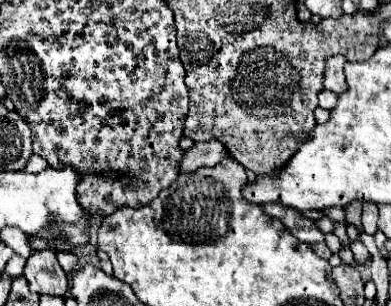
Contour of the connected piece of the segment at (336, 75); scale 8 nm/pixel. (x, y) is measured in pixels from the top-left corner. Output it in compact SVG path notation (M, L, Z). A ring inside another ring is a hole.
M331 56L325 62L325 88L335 92L335 94L343 94L347 92L347 82L345 82L345 74L343 74L343 66L347 64L345 56Z

